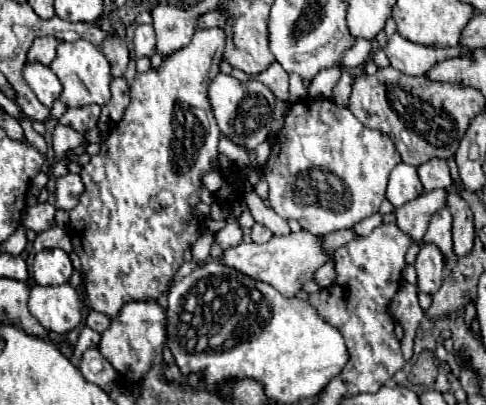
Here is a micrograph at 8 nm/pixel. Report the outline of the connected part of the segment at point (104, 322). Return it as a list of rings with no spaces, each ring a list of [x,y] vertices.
[[[91,311],[91,313],[87,315],[87,325],[89,325],[93,331],[99,331],[99,333],[103,333],[103,331],[109,327],[109,323],[111,323],[111,319],[109,319],[105,313]]]

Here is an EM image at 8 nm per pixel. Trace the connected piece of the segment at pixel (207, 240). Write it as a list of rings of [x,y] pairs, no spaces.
[[[209,235],[209,237],[199,237],[199,239],[193,243],[193,261],[195,261],[195,263],[205,263],[205,261],[209,259],[211,243],[213,243],[213,235]]]

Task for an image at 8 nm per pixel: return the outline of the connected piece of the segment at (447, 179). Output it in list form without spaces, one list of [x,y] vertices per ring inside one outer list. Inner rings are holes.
[[[431,159],[423,165],[419,165],[419,179],[425,187],[425,191],[433,191],[439,187],[451,185],[451,175],[445,159]]]

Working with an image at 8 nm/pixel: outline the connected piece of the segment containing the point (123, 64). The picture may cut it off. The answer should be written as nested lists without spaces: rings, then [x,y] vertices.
[[[111,37],[103,43],[101,51],[105,53],[105,57],[111,65],[111,75],[121,77],[127,69],[127,63],[129,63],[129,49],[127,49],[125,41],[121,37]]]

